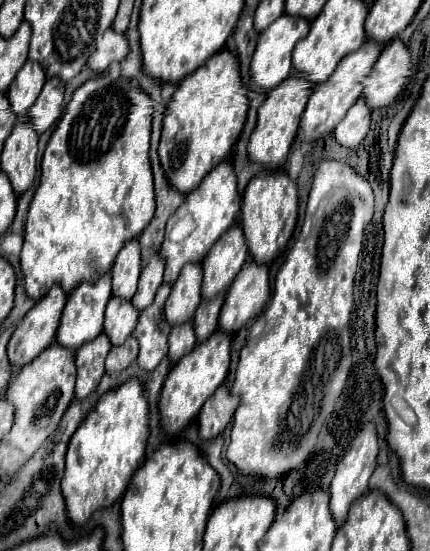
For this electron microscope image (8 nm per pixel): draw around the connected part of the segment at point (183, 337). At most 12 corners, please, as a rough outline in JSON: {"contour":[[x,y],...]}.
{"contour":[[191,320],[173,326],[169,358],[173,362],[189,354],[197,344]]}

